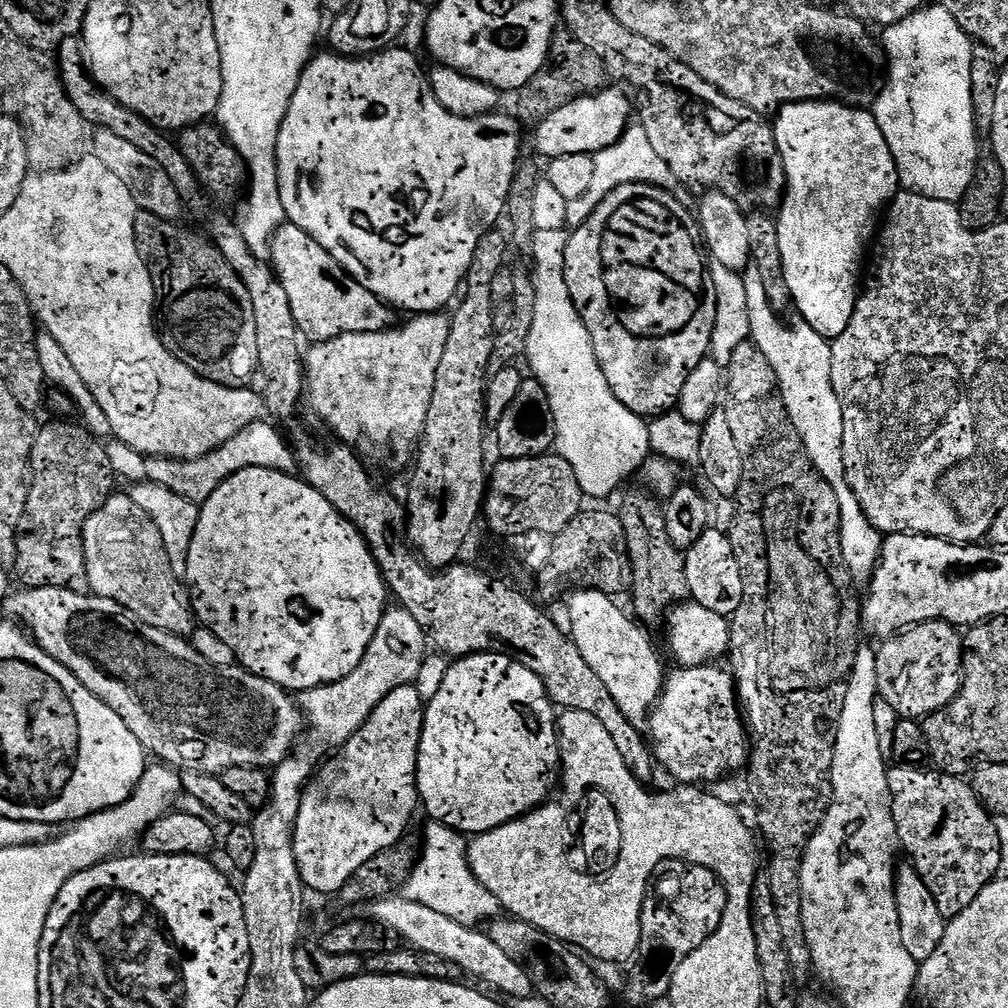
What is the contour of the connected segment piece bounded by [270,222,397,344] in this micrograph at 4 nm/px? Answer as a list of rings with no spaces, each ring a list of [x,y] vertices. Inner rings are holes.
[[[285,222],[272,235],[270,262],[279,276],[286,295],[290,297],[290,310],[294,310],[294,322],[300,328],[305,341],[321,344],[330,338],[346,334],[370,334],[387,332],[397,323],[397,313],[385,304],[362,282],[358,282],[341,266],[334,254],[322,250],[306,230]]]

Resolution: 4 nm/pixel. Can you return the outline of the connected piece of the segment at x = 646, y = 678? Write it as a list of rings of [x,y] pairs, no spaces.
[[[586,587],[572,594],[568,600],[568,620],[572,623],[570,635],[578,646],[578,654],[582,654],[590,670],[602,678],[614,702],[618,702],[618,710],[622,710],[622,714],[626,714],[628,721],[636,728],[643,729],[652,709],[656,707],[666,679],[666,668],[660,665],[660,656],[651,638],[631,615],[628,617],[616,605],[613,597]]]

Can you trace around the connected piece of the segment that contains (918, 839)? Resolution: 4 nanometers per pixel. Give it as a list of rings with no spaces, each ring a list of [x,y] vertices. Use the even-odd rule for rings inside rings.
[[[892,766],[888,769],[888,793],[892,799],[892,817],[896,827],[896,837],[900,839],[900,848],[908,851],[907,859],[913,868],[922,874],[938,910],[945,918],[962,914],[990,881],[997,879],[1000,868],[1000,830],[996,826],[991,812],[976,796],[971,783],[959,776],[950,776],[939,770],[924,772],[923,767]]]

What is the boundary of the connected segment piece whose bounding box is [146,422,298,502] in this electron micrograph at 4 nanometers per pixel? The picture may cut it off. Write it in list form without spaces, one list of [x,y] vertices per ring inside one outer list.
[[[257,422],[246,426],[230,442],[218,446],[210,454],[199,456],[196,460],[169,460],[162,456],[146,458],[146,478],[153,484],[164,484],[170,490],[174,490],[182,498],[203,502],[226,482],[234,474],[238,474],[247,468],[273,468],[279,472],[295,473],[298,465],[296,463],[295,451],[284,436],[275,428],[277,425]]]

